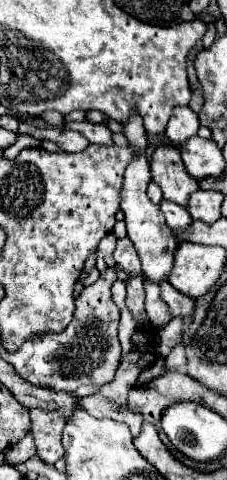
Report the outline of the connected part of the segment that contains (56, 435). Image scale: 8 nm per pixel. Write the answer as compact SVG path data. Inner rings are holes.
M30 411L30 419L34 425L34 437L40 459L46 463L56 463L62 453L62 431L65 426L65 419L62 413L53 411L47 412L42 417L42 411Z

